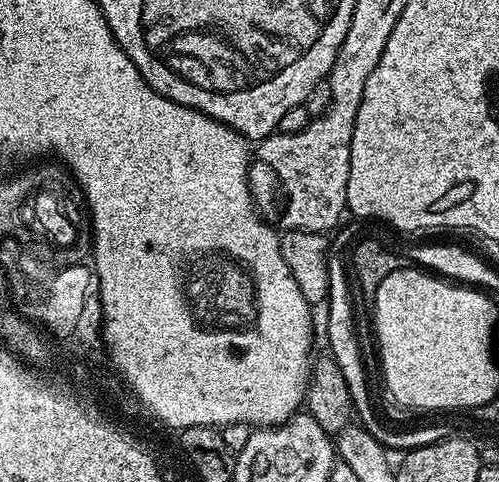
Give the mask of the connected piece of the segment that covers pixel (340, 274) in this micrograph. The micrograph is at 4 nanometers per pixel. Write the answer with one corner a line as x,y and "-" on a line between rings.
345,257
338,260
328,260
328,273
330,274
330,286
328,287
328,298
326,309
328,308
328,348
332,359
338,362
342,370
342,378
346,378
346,386
350,390
352,399
352,411
355,419
363,427
367,428
368,433
383,444
389,450
411,450
421,448
427,444
436,444
439,440
445,439
446,432
440,424
432,424
429,428
412,428
409,432
395,432
392,428
380,424
376,417
376,412
372,409
372,400
368,397
368,384
364,381
364,364
360,361
360,344
356,341
356,320
352,317
352,300
348,297
348,280
350,284
350,272
346,267

